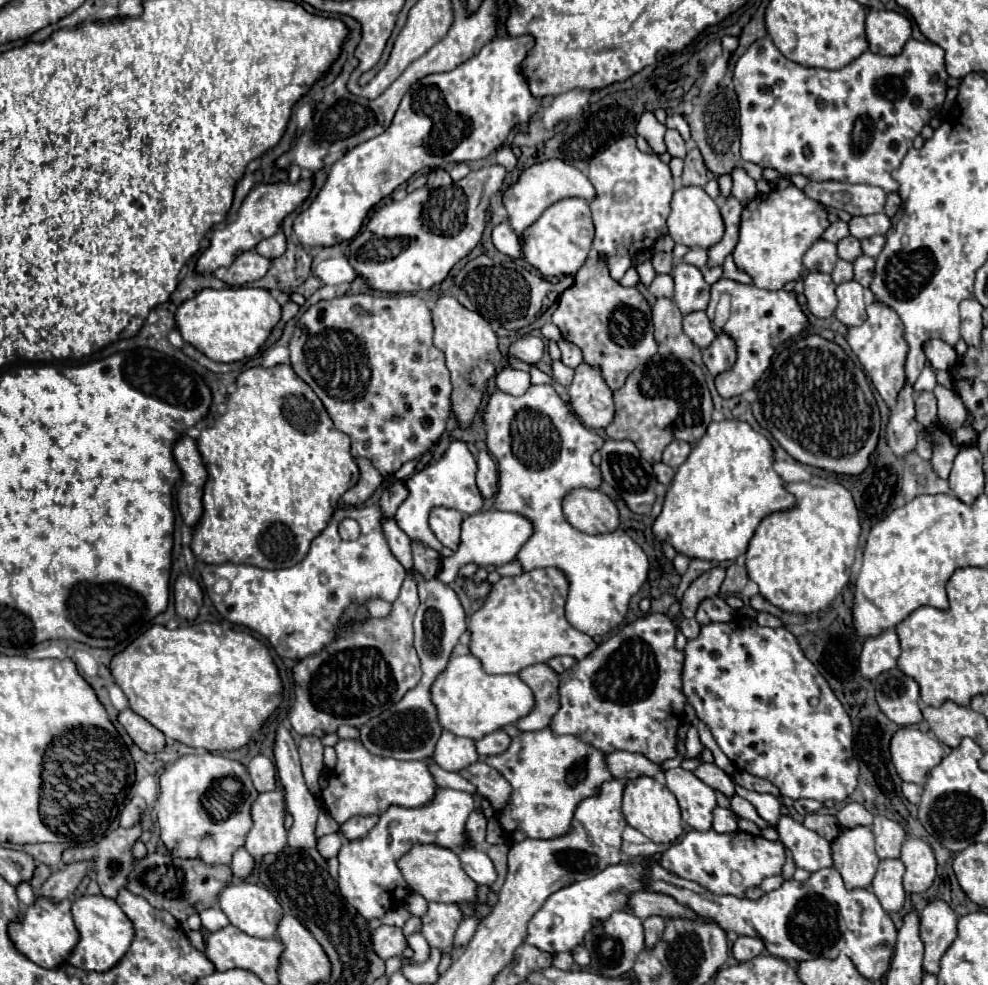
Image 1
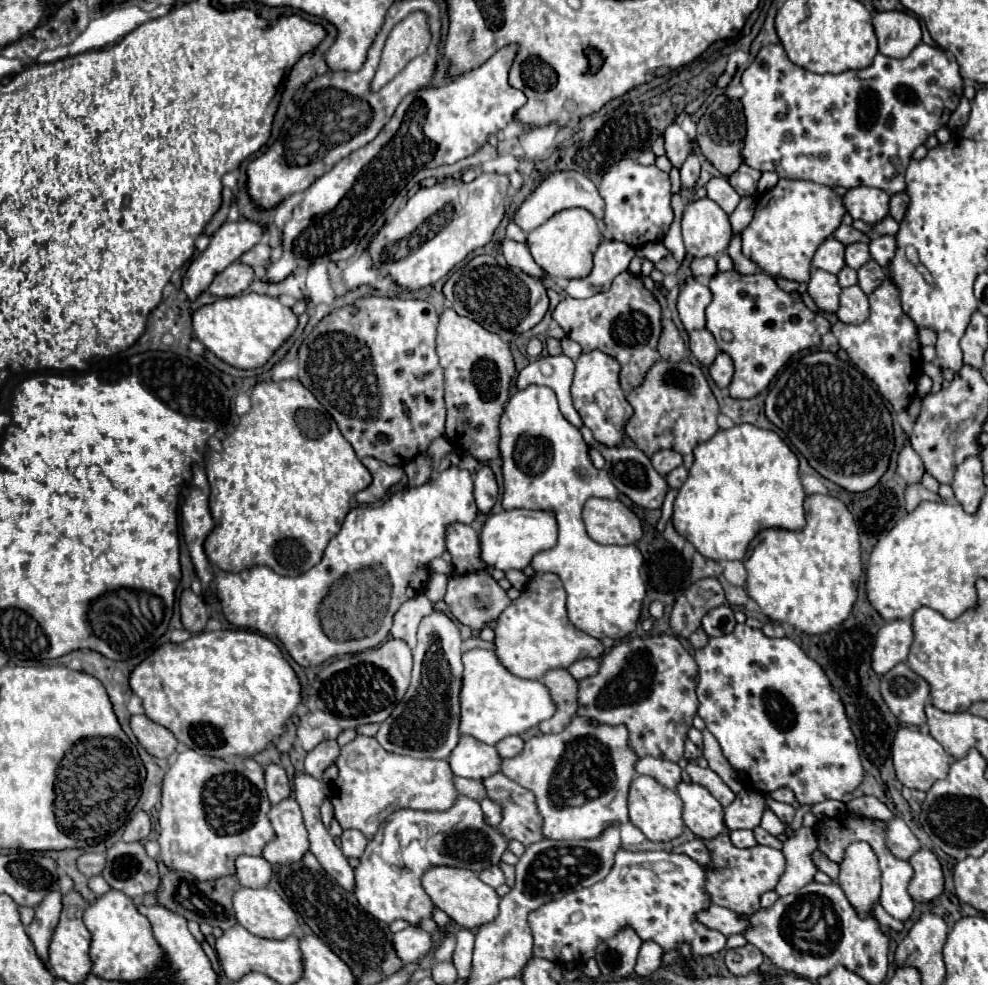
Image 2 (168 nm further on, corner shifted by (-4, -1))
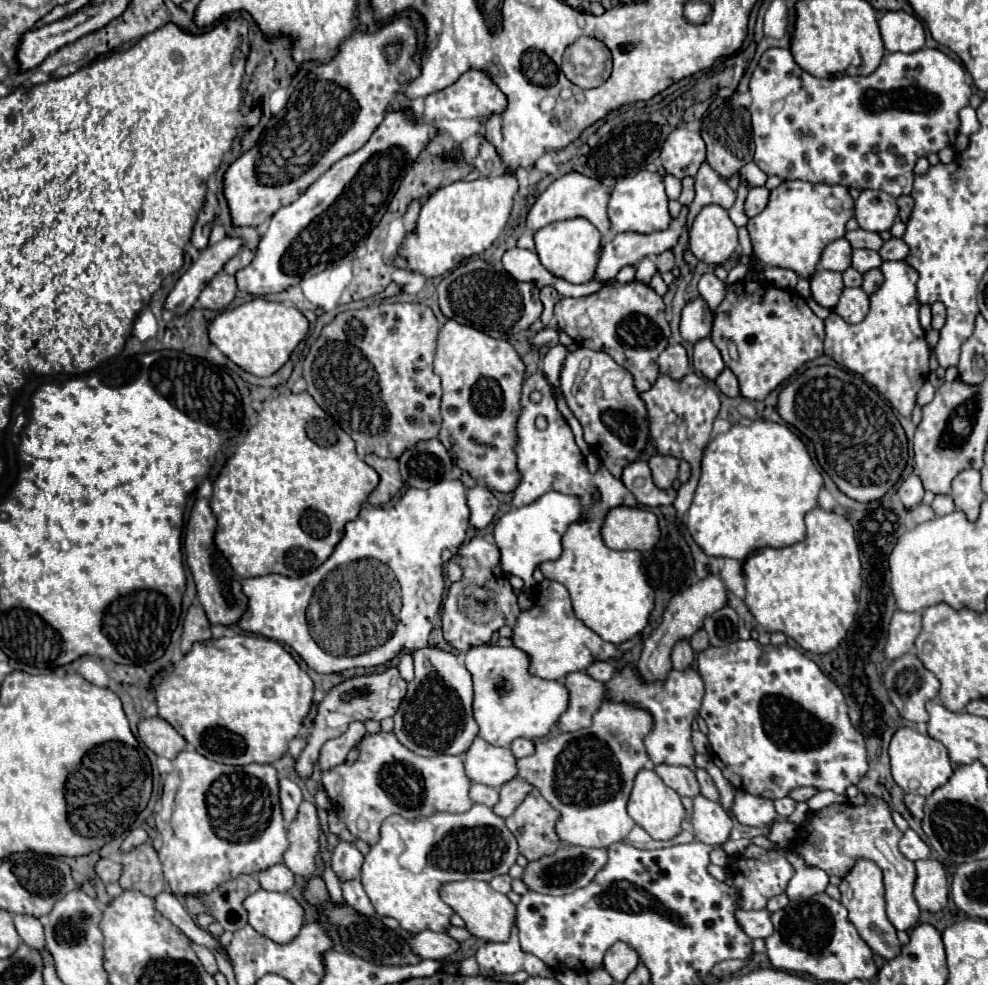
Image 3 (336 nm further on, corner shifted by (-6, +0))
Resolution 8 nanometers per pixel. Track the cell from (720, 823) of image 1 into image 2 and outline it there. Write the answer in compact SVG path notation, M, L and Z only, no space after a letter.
M743 790L737 794L735 802L725 808L725 826L729 830L755 828L761 822L765 808L765 798L755 790Z

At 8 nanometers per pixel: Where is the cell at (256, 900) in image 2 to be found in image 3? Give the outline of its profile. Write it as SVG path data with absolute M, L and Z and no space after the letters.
M259 889L245 899L249 925L275 943L293 941L303 927L303 907L289 893Z

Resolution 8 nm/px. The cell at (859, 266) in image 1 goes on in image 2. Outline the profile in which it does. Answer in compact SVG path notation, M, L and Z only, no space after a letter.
M869 260L859 268L859 286L865 294L871 294L885 280L885 276L885 270L875 260Z

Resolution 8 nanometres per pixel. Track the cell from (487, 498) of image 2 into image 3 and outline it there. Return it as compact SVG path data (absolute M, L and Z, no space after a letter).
M475 485L473 489L467 491L467 505L471 511L469 523L475 529L485 529L493 521L497 507L499 507L499 501L495 499L495 495L487 487Z

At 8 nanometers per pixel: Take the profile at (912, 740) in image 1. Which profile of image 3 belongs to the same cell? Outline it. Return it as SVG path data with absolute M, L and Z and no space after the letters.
M901 727L895 731L889 743L889 757L891 757L891 775L895 783L905 793L915 793L929 797L937 787L945 785L953 775L953 767L943 743L931 739L929 735L921 735L911 727Z

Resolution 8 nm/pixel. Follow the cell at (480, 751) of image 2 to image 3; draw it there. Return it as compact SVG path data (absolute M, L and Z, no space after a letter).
M475 737L465 757L465 773L473 783L501 787L517 777L517 759L511 749L495 747L481 737Z

